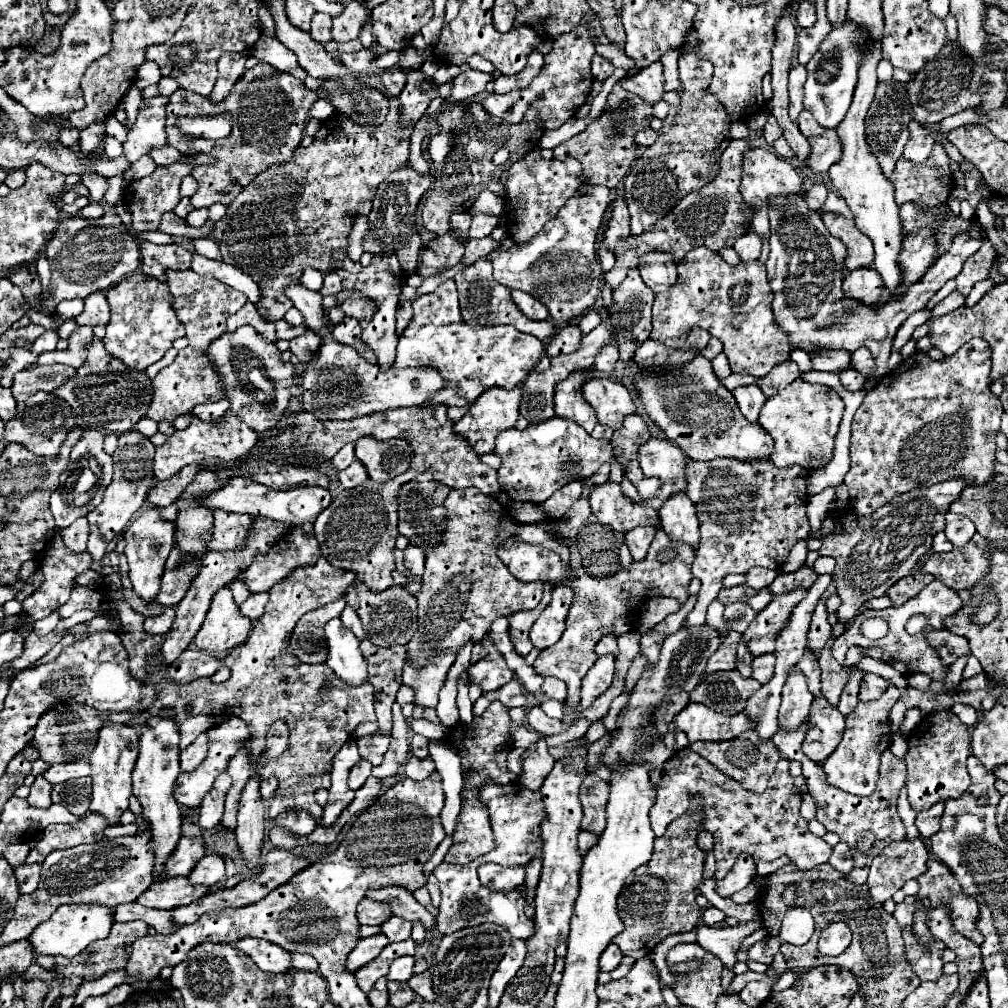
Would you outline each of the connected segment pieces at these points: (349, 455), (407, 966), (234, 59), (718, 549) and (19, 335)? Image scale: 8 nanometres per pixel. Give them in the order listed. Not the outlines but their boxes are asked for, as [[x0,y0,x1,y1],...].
[[333,444,355,470],[387,956,415,982],[209,52,247,102],[683,458,809,626],[9,324,45,346]]

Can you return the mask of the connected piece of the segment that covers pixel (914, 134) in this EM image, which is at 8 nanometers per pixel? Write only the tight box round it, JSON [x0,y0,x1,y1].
[903,120,935,164]

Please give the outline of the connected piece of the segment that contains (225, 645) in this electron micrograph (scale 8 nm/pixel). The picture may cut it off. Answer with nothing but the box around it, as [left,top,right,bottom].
[193,584,251,654]

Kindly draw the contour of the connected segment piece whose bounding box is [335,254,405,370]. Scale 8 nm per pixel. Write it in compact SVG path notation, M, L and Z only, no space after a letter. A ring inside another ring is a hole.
M375 254L371 264L367 268L363 268L357 274L349 274L345 270L337 270L337 274L343 280L343 290L339 294L335 294L337 304L343 304L351 294L365 294L373 304L375 304L375 314L371 320L371 326L367 326L363 330L363 342L375 350L377 358L379 358L379 366L383 370L387 370L393 362L395 362L395 348L397 348L397 332L395 332L395 312L397 312L397 304L399 304L399 296L401 296L401 288L405 284L405 274L403 268L399 266L399 260L395 258L395 254Z

